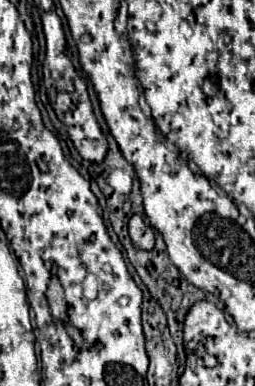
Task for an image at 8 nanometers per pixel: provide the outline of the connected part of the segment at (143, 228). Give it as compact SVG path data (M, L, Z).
M133 214L129 220L129 236L131 236L133 244L141 250L151 250L155 244L153 230L145 224L145 220L139 214Z

